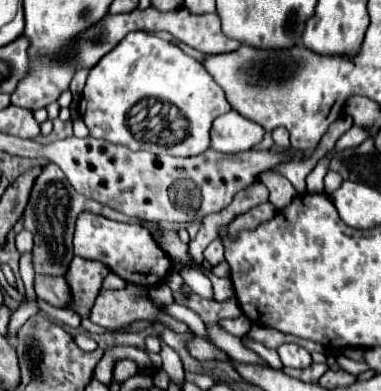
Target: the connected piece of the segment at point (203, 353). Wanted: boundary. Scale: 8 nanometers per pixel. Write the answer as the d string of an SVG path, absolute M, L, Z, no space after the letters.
M196 337L194 341L188 343L188 349L190 349L190 355L196 357L198 361L212 361L212 359L224 359L222 351L216 349L214 345L210 345L208 341Z

